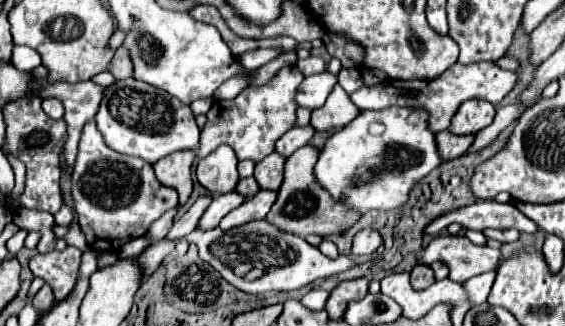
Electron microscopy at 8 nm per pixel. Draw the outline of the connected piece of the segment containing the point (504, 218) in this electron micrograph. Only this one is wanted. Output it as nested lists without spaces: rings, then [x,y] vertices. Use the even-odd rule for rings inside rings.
[[[483,200],[483,202],[475,202],[471,206],[447,212],[443,216],[439,216],[437,220],[433,220],[427,226],[427,234],[435,234],[443,228],[447,228],[451,222],[459,222],[465,228],[471,230],[483,230],[483,228],[515,228],[523,234],[535,236],[539,232],[537,224],[533,220],[529,220],[527,216],[523,216],[513,204],[499,204],[495,200]]]

